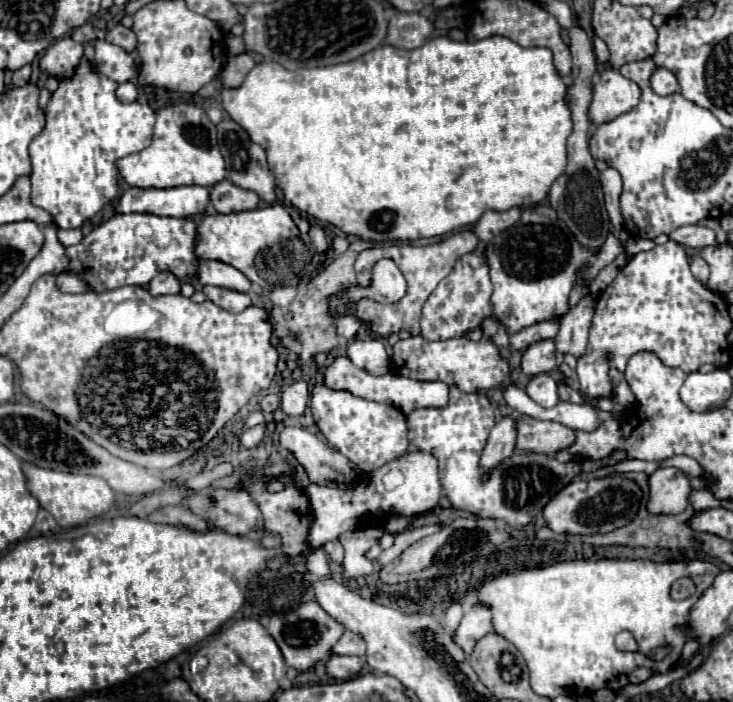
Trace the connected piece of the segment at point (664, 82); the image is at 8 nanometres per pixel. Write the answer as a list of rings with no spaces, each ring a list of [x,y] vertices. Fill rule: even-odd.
[[[659,67],[651,77],[651,87],[657,95],[671,95],[679,91],[679,81],[669,69]]]

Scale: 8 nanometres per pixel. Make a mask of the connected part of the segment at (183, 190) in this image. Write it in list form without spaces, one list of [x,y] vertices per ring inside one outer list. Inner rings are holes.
[[[129,187],[119,199],[117,213],[193,217],[205,213],[207,205],[209,205],[207,187],[173,187],[173,189]]]

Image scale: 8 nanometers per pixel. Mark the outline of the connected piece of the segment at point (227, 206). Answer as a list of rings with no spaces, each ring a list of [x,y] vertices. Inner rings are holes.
[[[223,181],[211,189],[211,203],[219,213],[233,213],[255,209],[259,205],[259,197],[257,193],[245,191],[231,181]]]

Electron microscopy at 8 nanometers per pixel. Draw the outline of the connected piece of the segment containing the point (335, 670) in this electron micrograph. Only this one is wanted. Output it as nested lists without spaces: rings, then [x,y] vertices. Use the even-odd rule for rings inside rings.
[[[331,655],[331,659],[327,661],[327,673],[331,677],[335,677],[337,681],[345,681],[345,679],[353,679],[359,675],[359,671],[363,669],[363,661],[361,657],[343,657],[343,655]]]

